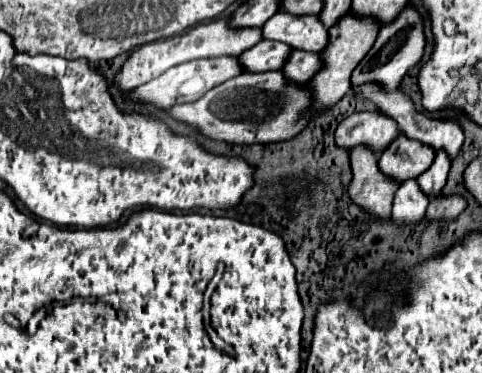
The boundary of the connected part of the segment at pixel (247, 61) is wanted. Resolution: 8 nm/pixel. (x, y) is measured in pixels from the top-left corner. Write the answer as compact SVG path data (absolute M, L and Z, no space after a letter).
M263 40L257 46L245 50L239 56L239 62L245 66L245 72L267 72L281 70L281 62L285 62L285 54L291 54L285 42L269 42Z

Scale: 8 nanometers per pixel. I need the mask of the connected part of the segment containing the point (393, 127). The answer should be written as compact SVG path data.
M377 110L355 112L339 124L335 132L335 142L337 146L343 148L369 144L377 154L381 154L397 134L399 130L393 118L385 118L385 114L377 114Z

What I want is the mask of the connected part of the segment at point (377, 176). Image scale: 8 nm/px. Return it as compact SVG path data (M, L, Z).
M357 146L357 150L351 150L353 180L349 194L353 202L357 202L363 210L385 218L391 214L393 196L399 186L397 182L389 182L389 178L381 174L377 162L379 156L373 154L369 146Z

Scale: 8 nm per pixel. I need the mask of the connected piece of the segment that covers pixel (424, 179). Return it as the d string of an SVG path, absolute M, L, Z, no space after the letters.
M439 150L435 154L435 160L431 164L429 170L425 170L425 174L421 174L421 178L417 178L421 190L425 190L425 194L429 196L439 196L441 188L445 186L447 180L447 172L449 172L449 154L445 154L445 150Z

